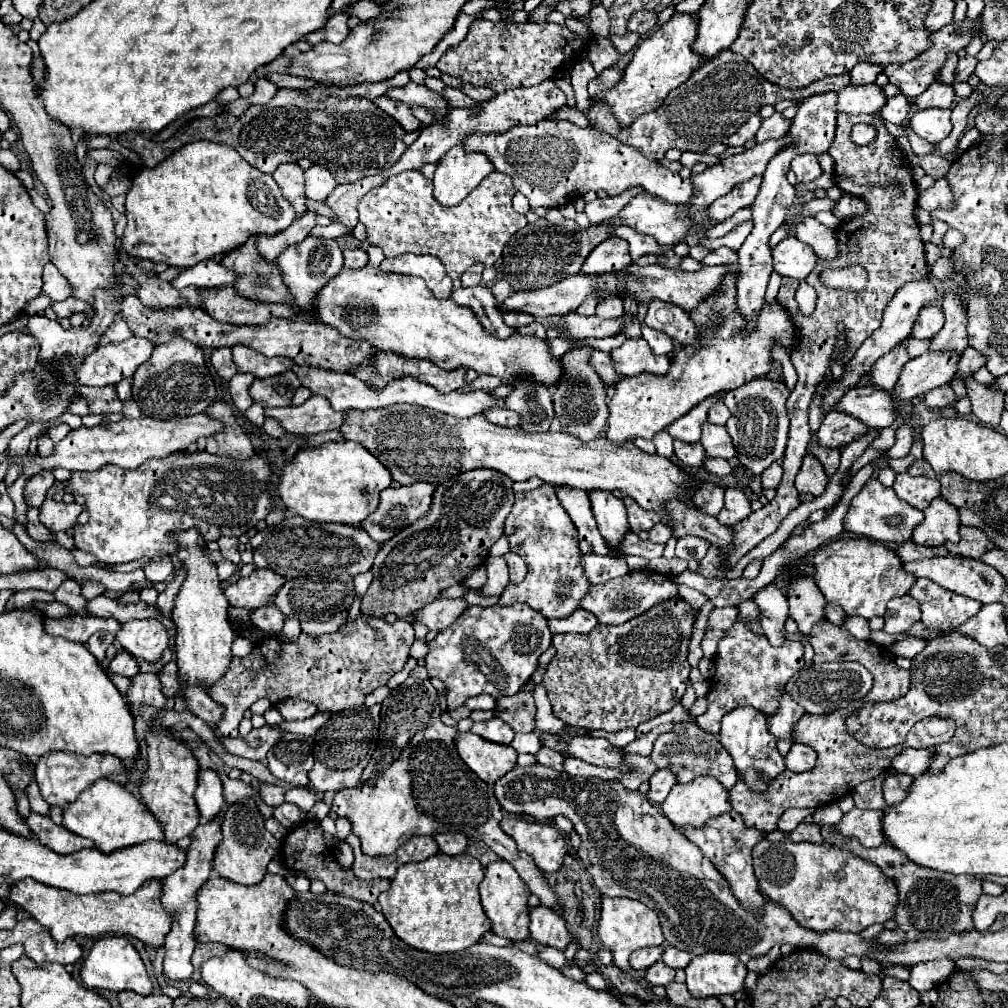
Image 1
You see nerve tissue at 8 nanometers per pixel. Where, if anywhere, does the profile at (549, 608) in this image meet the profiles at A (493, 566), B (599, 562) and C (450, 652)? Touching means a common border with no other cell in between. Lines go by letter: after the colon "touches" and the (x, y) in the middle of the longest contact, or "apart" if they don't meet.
A: touches (503, 590)
B: touches (583, 570)
C: touches (528, 606)

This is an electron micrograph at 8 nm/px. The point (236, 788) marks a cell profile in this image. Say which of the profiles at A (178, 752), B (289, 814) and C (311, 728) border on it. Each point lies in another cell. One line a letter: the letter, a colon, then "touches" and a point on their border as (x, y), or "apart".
A: apart
B: apart
C: apart

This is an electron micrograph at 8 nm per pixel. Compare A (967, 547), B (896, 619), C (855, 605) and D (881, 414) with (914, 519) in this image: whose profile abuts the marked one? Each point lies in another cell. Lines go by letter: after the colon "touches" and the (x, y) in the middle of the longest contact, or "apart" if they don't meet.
A: apart
B: apart
C: touches (870, 538)
D: apart

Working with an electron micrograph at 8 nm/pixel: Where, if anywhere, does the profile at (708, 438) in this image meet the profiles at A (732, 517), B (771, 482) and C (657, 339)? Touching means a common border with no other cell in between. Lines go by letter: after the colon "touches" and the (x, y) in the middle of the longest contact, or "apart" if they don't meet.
A: apart
B: apart
C: apart

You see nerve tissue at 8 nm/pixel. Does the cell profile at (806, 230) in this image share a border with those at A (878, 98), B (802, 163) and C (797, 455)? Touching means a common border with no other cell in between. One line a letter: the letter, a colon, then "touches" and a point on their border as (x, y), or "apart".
A: apart
B: apart
C: touches (836, 246)

